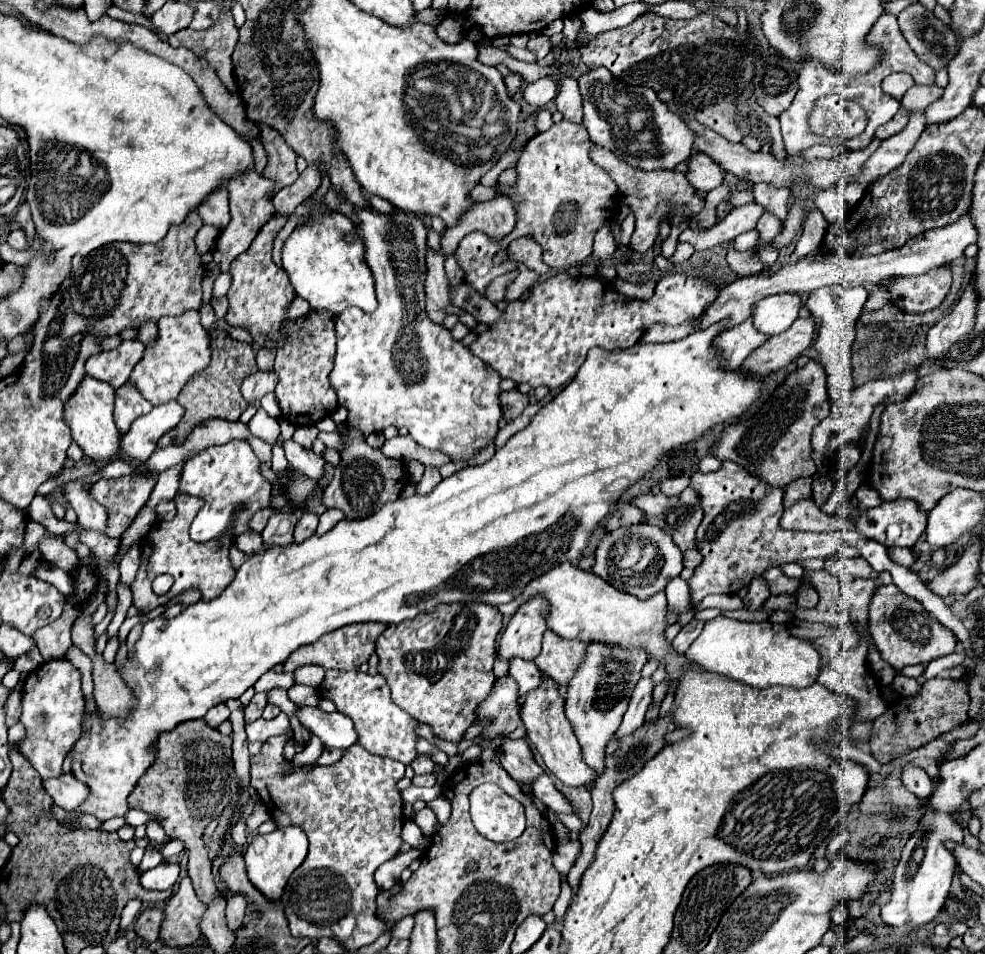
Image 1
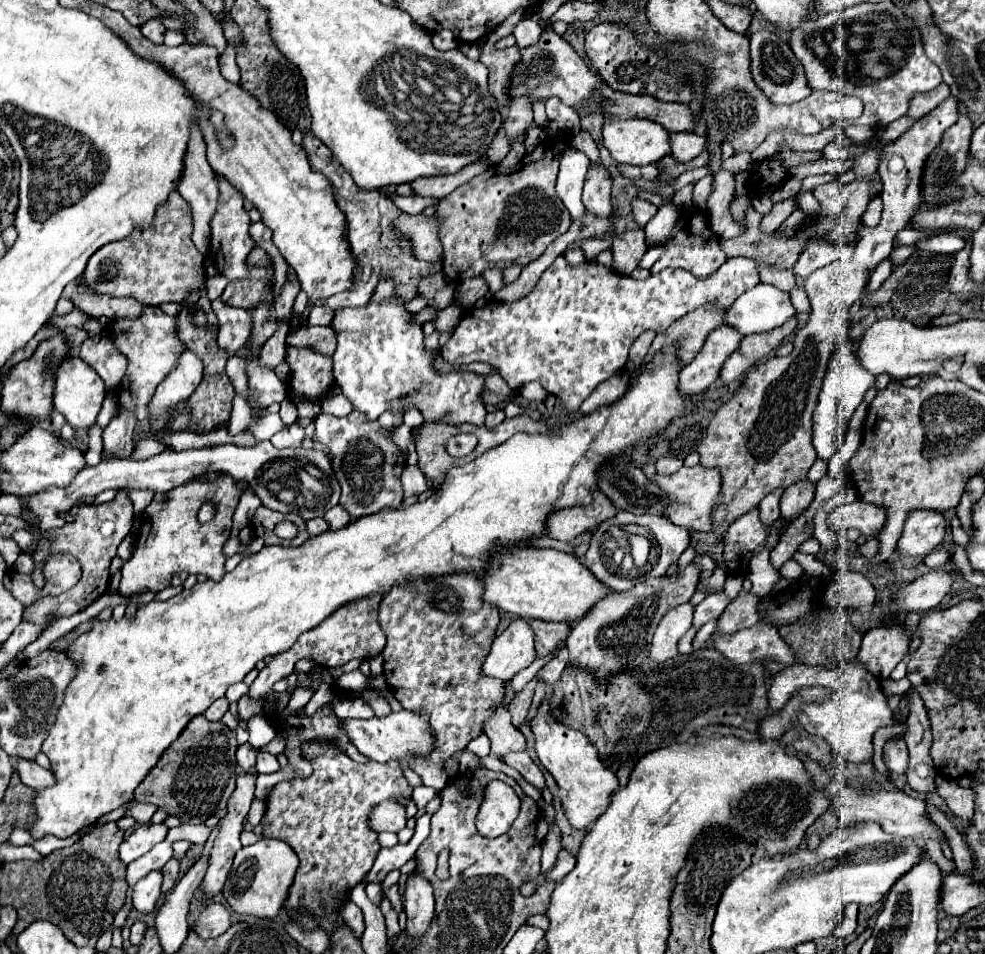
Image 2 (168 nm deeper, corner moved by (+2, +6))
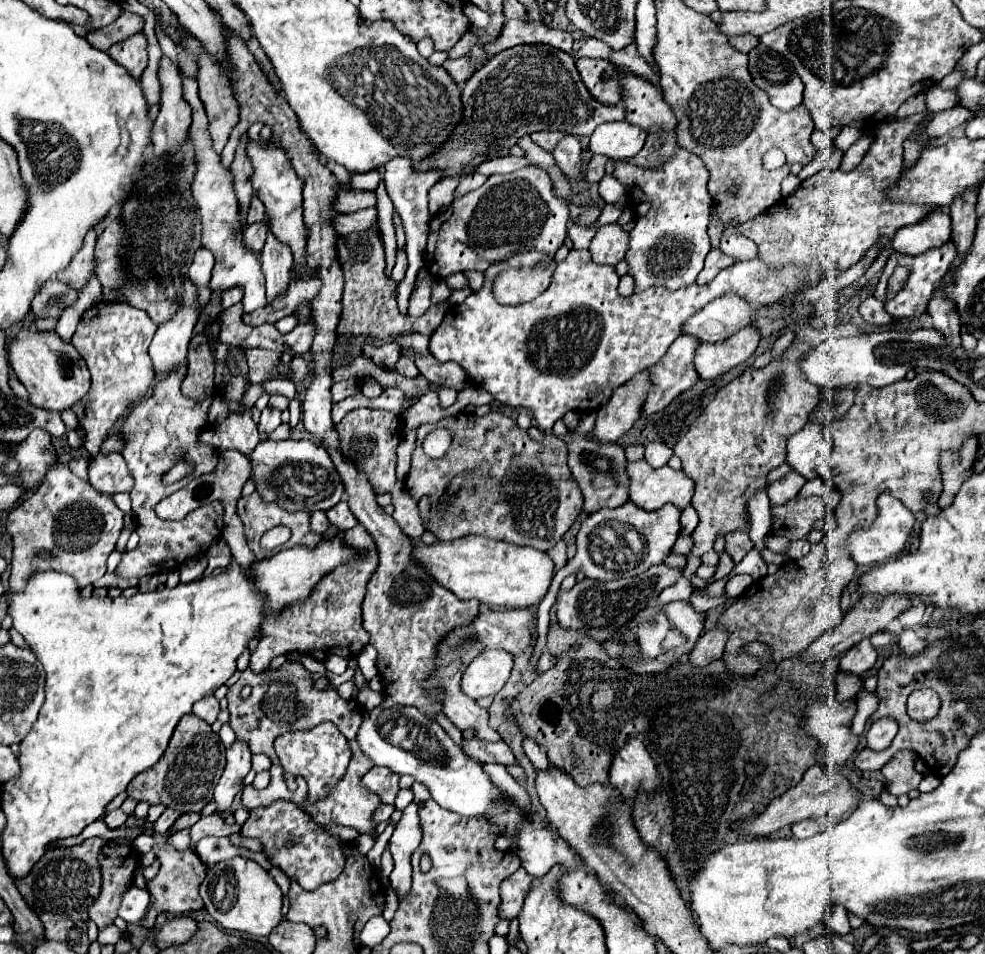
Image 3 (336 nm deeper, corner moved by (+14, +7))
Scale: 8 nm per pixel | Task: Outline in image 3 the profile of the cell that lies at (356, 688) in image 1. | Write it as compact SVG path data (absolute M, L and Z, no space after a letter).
M332 655L332 659L326 659L326 669L334 675L342 675L348 669L348 661L340 659L338 655Z

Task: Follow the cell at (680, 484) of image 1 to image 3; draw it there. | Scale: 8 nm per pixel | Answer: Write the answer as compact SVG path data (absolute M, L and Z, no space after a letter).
M650 441L644 445L644 449L646 449L646 461L652 467L664 467L672 457L672 449L668 449L668 445L660 441Z

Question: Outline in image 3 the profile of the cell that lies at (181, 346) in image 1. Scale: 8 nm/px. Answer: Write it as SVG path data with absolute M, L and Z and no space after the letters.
M100 301L86 309L76 333L72 335L74 347L84 357L90 369L90 391L72 407L78 417L80 429L84 429L84 449L96 455L110 429L126 417L154 381L154 367L148 357L148 345L158 325L148 317L146 311L116 301Z

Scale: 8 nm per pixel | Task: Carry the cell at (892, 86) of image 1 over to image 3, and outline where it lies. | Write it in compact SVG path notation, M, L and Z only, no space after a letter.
M932 85L928 91L924 91L926 95L926 105L930 111L944 111L944 109L952 109L954 105L958 105L960 95L956 95L954 91L946 91L940 85Z

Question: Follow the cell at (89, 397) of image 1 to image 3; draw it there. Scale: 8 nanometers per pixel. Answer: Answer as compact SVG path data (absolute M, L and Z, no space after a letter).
M22 327L8 345L8 365L26 387L30 403L42 409L64 411L78 403L90 389L90 375L84 359L72 343L66 343L56 331L38 331Z

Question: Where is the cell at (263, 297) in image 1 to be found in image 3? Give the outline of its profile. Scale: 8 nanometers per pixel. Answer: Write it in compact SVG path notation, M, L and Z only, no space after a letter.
M232 287L232 289L224 291L224 295L222 295L222 309L228 309L228 307L236 305L242 299L242 295L244 293L240 291L240 287Z

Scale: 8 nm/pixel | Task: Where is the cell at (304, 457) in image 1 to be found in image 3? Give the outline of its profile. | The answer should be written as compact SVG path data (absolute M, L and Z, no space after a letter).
M266 407L262 411L262 417L260 417L260 423L258 423L258 429L260 429L260 435L266 437L266 433L272 433L278 425L280 425L280 411L272 409L272 407Z

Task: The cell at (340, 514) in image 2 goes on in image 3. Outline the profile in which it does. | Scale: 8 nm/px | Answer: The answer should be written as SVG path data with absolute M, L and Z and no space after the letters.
M340 501L336 507L332 507L328 513L328 519L330 519L330 523L334 525L334 527L338 527L340 531L348 531L348 529L352 529L356 523L358 523L358 519L352 515L352 511L348 509L348 503L346 501Z

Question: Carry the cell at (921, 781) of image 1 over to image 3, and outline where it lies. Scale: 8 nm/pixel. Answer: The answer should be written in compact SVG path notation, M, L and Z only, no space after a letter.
M888 717L876 719L876 721L872 721L872 725L870 725L868 733L866 733L868 747L872 747L874 751L882 751L892 743L896 733L898 733L896 719L888 719Z

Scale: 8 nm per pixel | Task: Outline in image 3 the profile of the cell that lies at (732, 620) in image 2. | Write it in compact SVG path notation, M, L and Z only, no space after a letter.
M718 627L712 629L710 633L704 633L702 639L698 641L696 649L690 653L690 663L694 667L706 667L708 663L722 659L726 639L728 639L728 633Z

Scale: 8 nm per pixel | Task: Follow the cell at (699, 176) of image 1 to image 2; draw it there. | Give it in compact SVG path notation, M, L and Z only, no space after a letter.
M678 132L678 134L672 134L670 138L672 138L672 156L682 164L694 160L706 148L706 140L698 134Z

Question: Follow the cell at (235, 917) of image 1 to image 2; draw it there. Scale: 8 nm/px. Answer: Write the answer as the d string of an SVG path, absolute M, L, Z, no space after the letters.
M212 902L200 914L198 922L194 924L194 930L202 938L216 938L230 928L230 924L232 924L230 918L232 918L232 912L228 912L228 908L224 908L224 904Z

